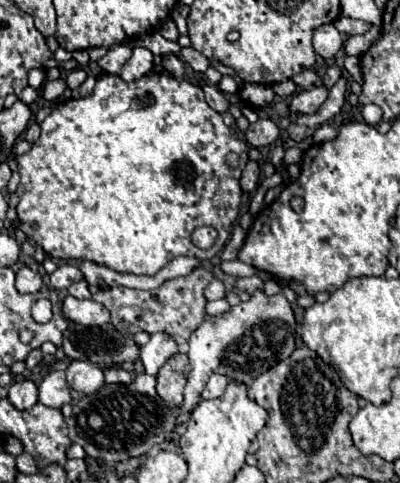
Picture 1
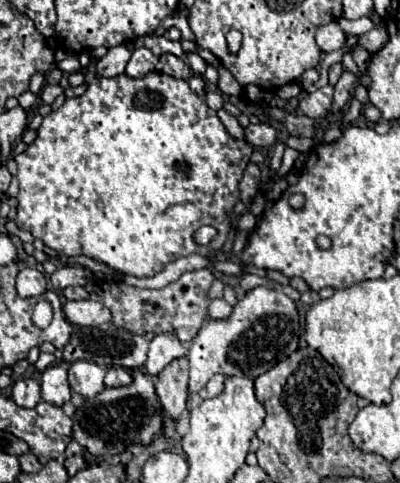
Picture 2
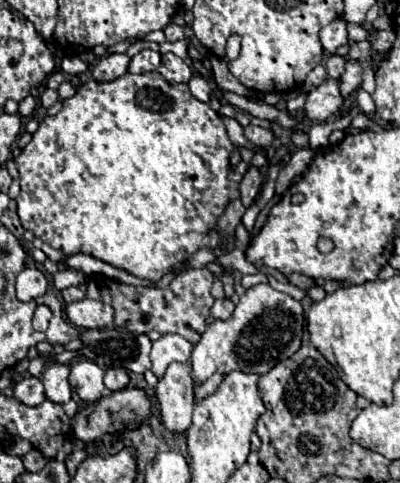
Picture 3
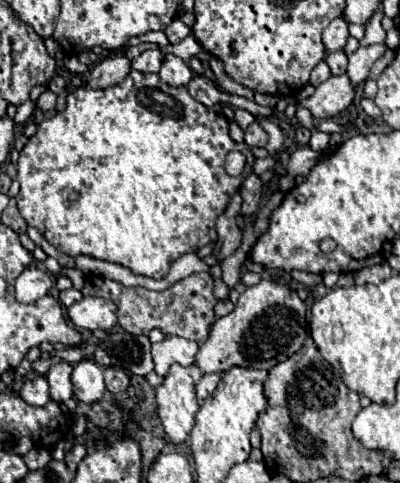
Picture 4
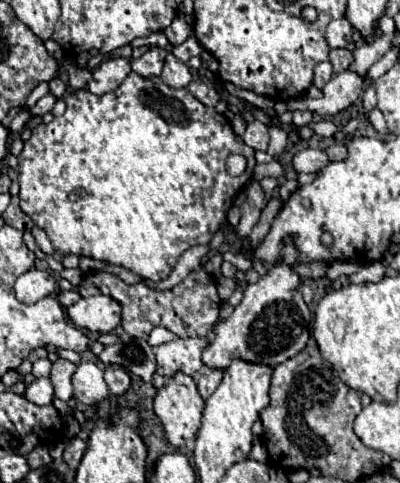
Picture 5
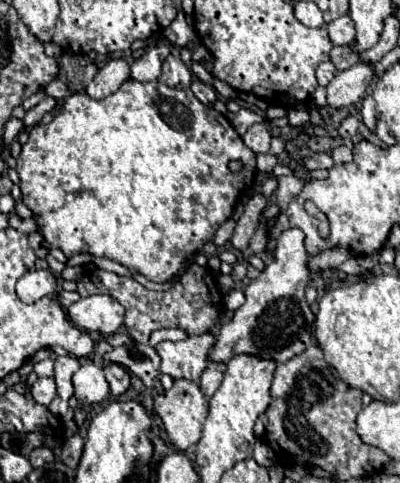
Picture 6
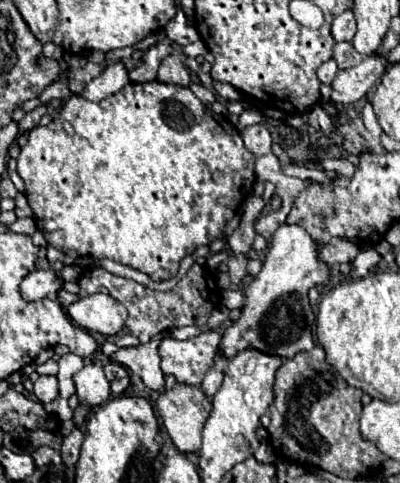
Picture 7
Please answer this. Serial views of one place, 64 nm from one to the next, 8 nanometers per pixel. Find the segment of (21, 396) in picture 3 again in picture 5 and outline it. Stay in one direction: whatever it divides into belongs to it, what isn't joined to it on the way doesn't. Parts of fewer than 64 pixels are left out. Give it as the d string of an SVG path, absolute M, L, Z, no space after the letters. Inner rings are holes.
M36 378L28 388L26 388L26 394L24 394L28 400L32 400L34 404L38 406L44 406L44 404L52 404L52 398L54 398L54 386L52 386L52 380L50 378Z

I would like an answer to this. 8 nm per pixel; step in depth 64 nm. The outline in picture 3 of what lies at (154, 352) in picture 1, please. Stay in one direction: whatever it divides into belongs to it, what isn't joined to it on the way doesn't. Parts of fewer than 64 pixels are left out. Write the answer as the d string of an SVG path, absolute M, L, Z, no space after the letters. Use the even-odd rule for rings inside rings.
M164 334L160 340L152 344L150 360L152 360L152 372L162 378L164 370L172 362L190 362L190 354L194 350L194 344L190 344L180 334Z

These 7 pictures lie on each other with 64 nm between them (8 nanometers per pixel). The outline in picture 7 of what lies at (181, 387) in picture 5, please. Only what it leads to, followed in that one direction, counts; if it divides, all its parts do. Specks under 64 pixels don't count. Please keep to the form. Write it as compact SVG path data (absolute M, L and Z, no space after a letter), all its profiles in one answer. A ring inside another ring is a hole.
M176 384L172 390L166 390L160 394L158 402L156 402L156 410L164 422L166 432L170 434L172 442L176 444L176 448L184 454L188 452L198 452L200 450L200 438L202 438L202 428L210 416L212 404L208 400L208 396L204 396L204 392L196 386L188 386L188 384Z

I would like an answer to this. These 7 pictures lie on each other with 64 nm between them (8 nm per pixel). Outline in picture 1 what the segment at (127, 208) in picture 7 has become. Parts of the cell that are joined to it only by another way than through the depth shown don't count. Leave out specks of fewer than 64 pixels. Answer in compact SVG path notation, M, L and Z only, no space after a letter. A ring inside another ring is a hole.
M108 74L98 76L94 92L90 96L70 98L70 100L58 104L46 116L46 120L40 124L40 128L42 128L42 132L40 132L40 138L36 140L36 146L32 144L32 150L28 154L18 156L18 174L22 180L16 190L16 194L20 198L16 210L18 210L20 230L30 240L34 240L38 246L42 246L44 252L50 254L52 258L92 260L92 262L108 266L116 272L128 272L128 274L156 274L160 268L164 268L176 256L196 256L200 260L208 260L224 248L226 240L230 238L232 226L238 218L238 208L240 208L240 198L242 198L242 190L240 190L238 182L240 182L240 174L248 162L250 146L244 140L244 134L240 130L228 128L222 122L222 116L206 104L204 92L200 86L192 86L188 80L180 80L170 74L148 74L134 82L126 82L120 76L108 76ZM230 152L240 156L240 164L236 168L230 168L226 164L226 156ZM200 226L212 226L218 230L218 238L210 250L200 250L190 240L190 234Z

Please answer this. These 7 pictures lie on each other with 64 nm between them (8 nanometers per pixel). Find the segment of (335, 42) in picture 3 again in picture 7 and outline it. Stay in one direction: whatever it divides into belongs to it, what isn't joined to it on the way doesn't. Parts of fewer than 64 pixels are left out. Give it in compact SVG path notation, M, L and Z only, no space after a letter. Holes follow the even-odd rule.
M352 10L342 12L332 22L332 36L336 42L350 42L356 34L356 18Z

